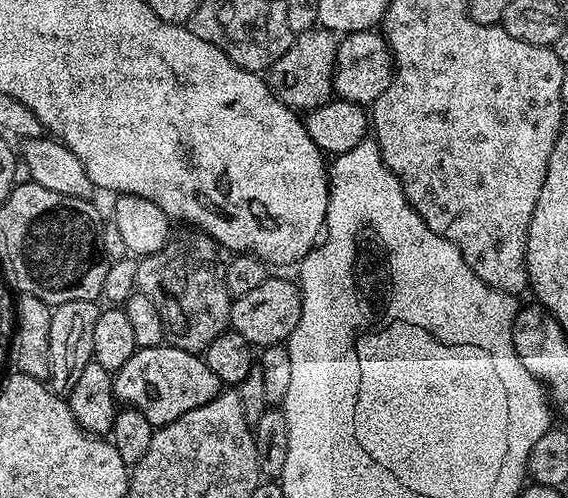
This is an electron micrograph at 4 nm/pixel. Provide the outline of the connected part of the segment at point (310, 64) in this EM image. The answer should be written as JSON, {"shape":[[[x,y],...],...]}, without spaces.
{"shape":[[[314,28],[294,37],[291,48],[267,71],[269,87],[283,104],[298,112],[308,112],[334,97],[333,67],[337,60],[338,35],[332,30]]]}

